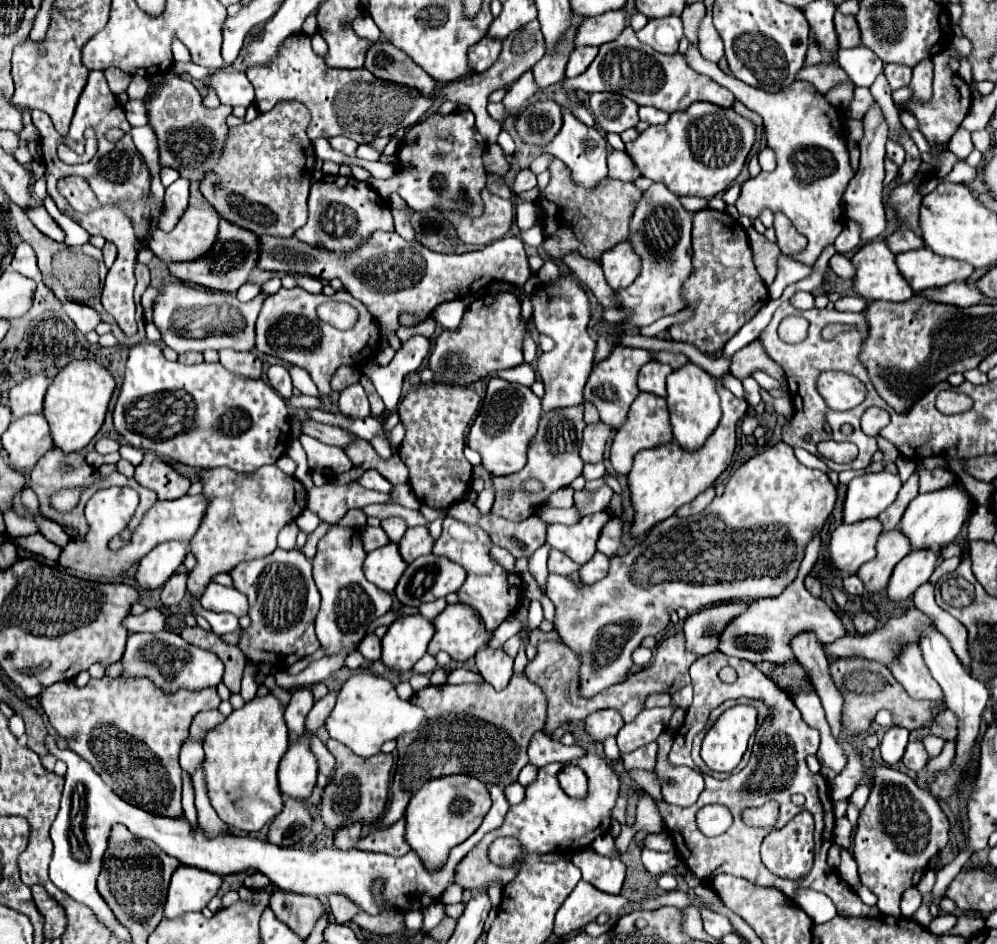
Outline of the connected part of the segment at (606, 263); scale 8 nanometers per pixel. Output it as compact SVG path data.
M630 241L618 243L602 255L602 269L612 289L628 287L640 275L640 255L632 249Z

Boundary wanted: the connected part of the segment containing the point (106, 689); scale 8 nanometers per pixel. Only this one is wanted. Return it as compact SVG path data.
M102 677L90 679L82 689L74 683L54 683L40 695L40 705L56 733L70 739L70 749L86 759L118 797L152 815L184 815L178 753L194 715L218 709L216 689L162 695L150 679Z

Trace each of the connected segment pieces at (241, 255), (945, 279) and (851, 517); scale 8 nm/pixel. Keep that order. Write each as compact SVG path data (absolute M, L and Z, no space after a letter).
M220 221L220 235L218 243L214 245L214 251L210 255L204 255L202 259L194 263L170 263L170 275L184 283L194 283L212 291L224 291L224 293L236 293L240 285L246 283L250 271L256 267L258 261L258 237L254 233L248 233L242 227L230 225L228 221Z
M926 247L898 253L896 265L914 293L930 287L944 287L952 281L966 281L974 271L968 263L934 255Z
M888 471L862 475L848 483L848 493L844 499L844 523L858 523L882 513L894 503L902 483L898 475Z

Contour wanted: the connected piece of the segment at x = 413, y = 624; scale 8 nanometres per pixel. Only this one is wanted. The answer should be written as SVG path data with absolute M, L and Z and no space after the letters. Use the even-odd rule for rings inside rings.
M422 615L398 617L382 637L382 657L380 661L392 673L404 673L414 667L414 663L426 653L430 639L434 637L432 621L422 619Z

